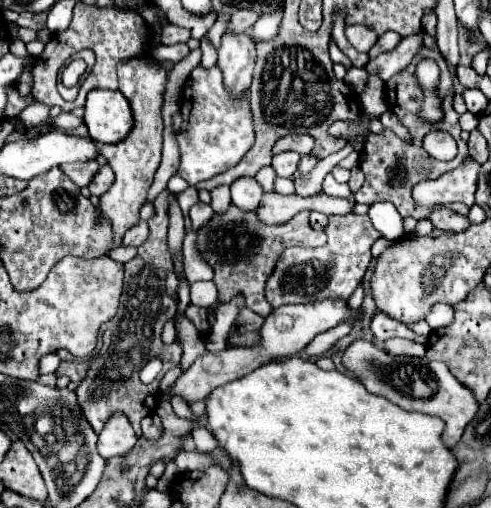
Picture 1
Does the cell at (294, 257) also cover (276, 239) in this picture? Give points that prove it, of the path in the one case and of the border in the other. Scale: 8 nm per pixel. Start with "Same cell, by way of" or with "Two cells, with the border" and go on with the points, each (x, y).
Two cells, with the border (273, 310), (269, 301), (265, 298), (265, 286), (268, 277), (273, 273), (278, 259), (290, 247), (320, 248), (326, 246), (327, 237), (323, 230)

